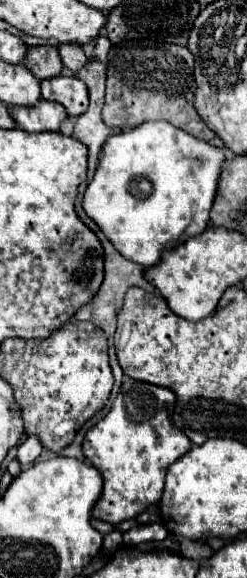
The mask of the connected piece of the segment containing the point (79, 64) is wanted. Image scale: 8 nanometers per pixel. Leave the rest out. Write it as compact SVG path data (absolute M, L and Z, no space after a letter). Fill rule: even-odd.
M65 43L65 45L59 45L57 49L59 49L59 55L61 55L61 59L63 59L63 65L65 65L69 71L77 73L79 69L85 67L87 57L85 57L85 51L81 49L81 45Z

